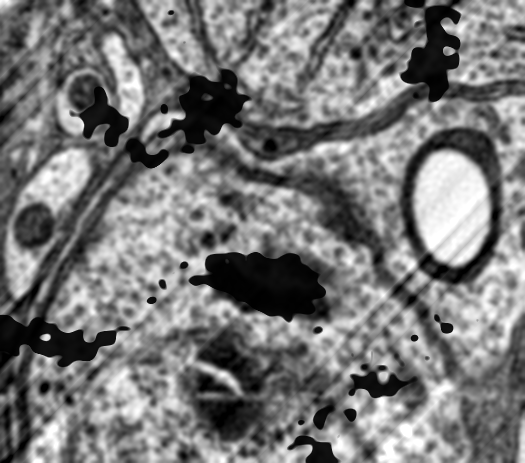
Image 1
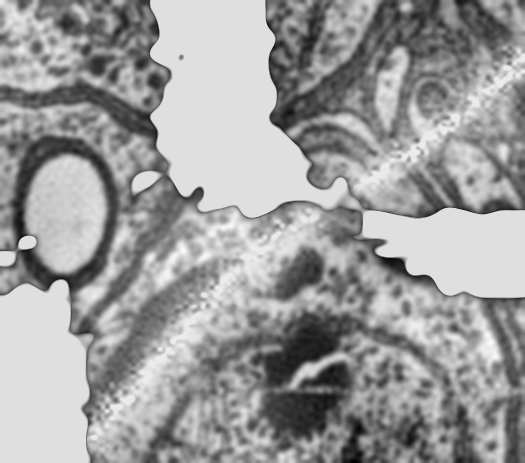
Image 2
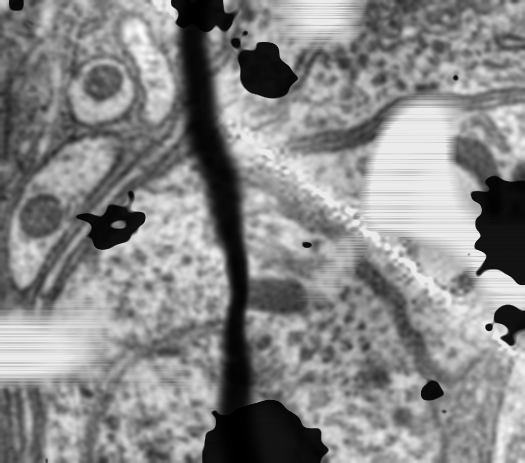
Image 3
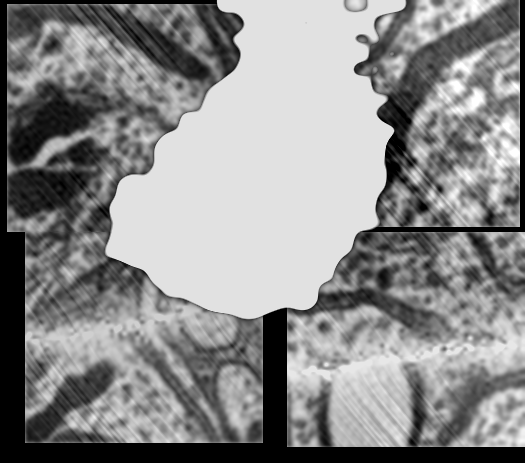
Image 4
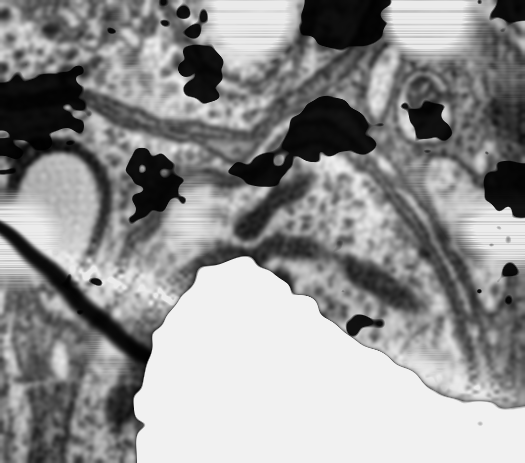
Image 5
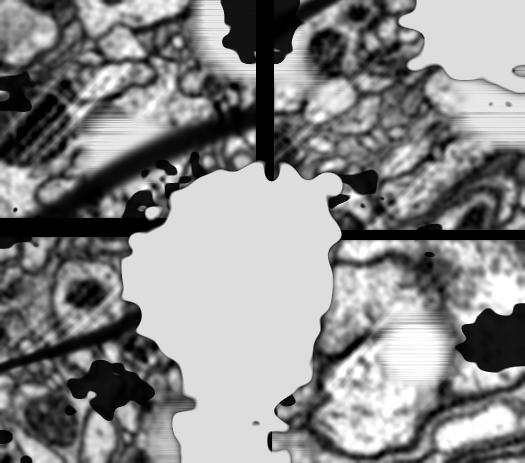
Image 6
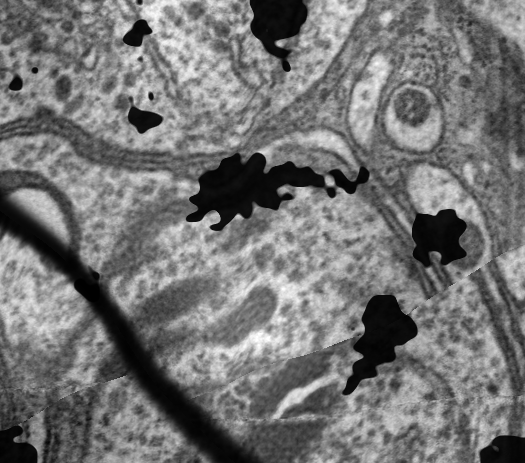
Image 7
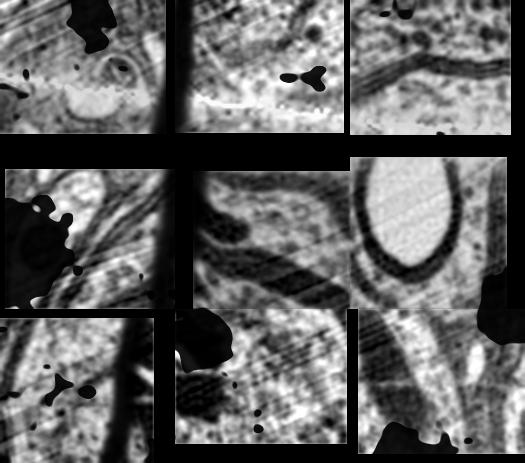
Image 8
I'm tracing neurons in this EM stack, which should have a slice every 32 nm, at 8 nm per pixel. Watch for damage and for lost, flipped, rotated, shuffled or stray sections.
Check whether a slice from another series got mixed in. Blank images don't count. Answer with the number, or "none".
6

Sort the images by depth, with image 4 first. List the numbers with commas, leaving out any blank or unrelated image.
4, 8, 5, 2, 7, 1, 3

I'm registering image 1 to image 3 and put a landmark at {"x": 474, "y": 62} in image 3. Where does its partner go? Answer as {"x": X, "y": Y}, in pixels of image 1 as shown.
{"x": 482, "y": 53}

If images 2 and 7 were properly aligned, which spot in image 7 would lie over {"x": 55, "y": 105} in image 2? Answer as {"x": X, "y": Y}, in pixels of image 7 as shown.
{"x": 12, "y": 138}

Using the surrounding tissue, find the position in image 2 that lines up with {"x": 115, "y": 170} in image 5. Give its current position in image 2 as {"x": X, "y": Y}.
{"x": 122, "y": 174}

